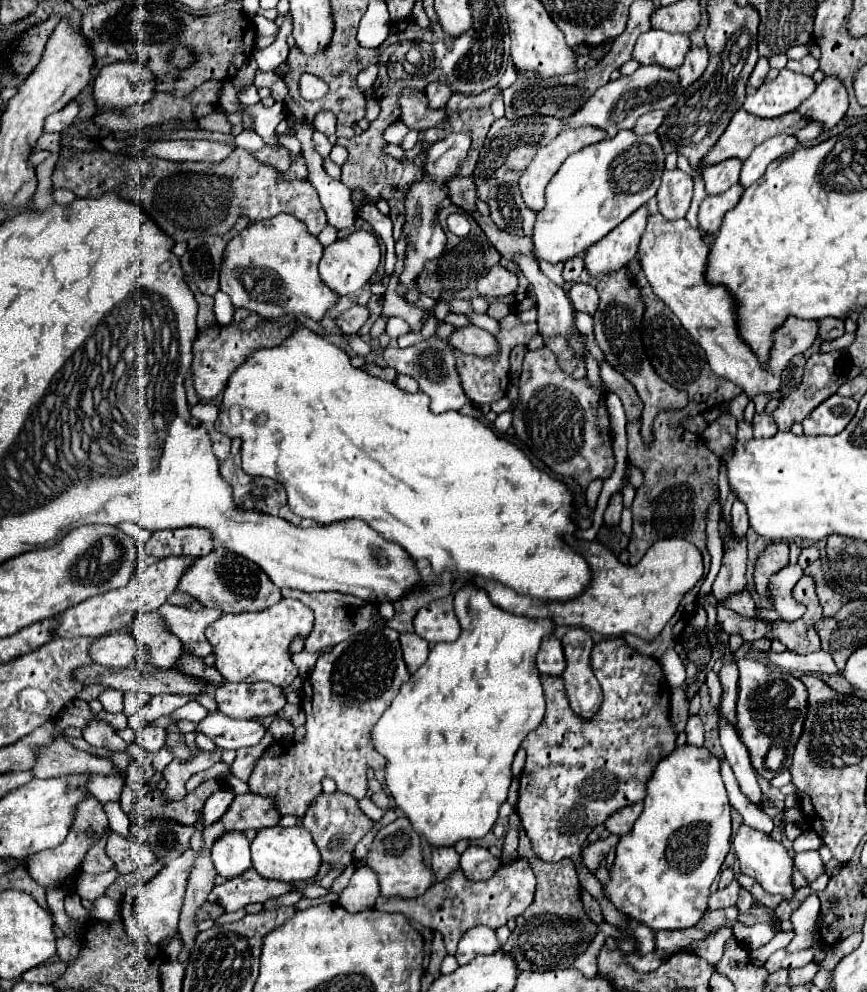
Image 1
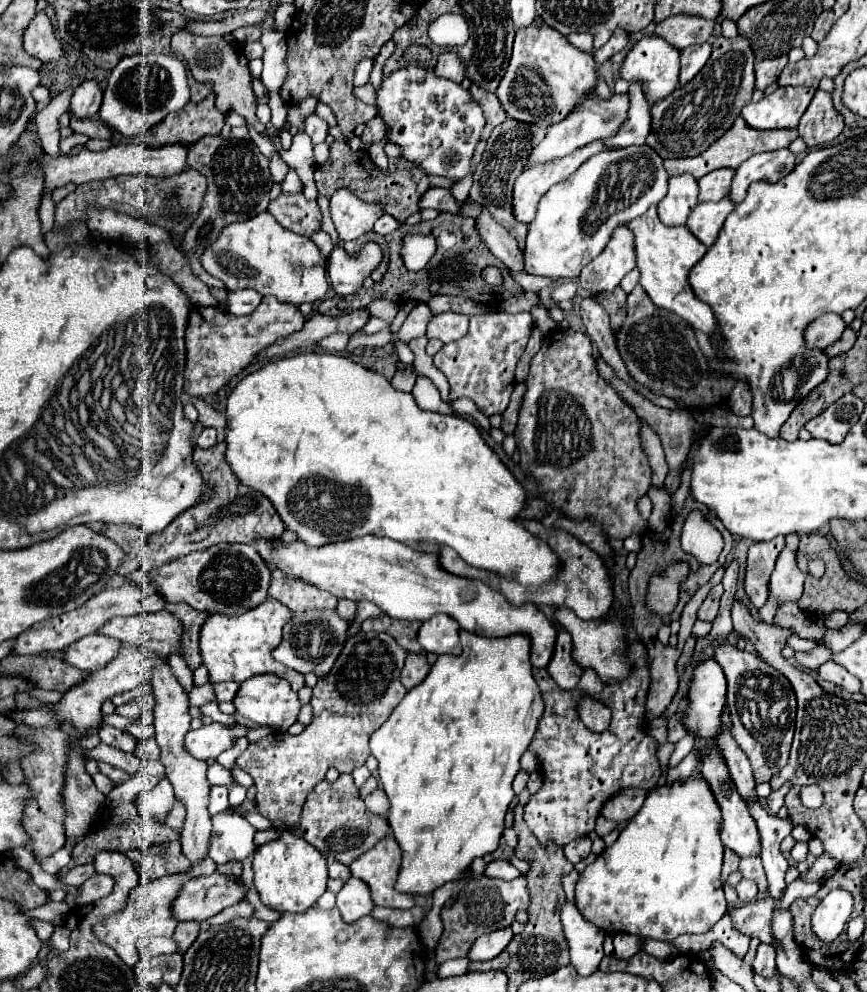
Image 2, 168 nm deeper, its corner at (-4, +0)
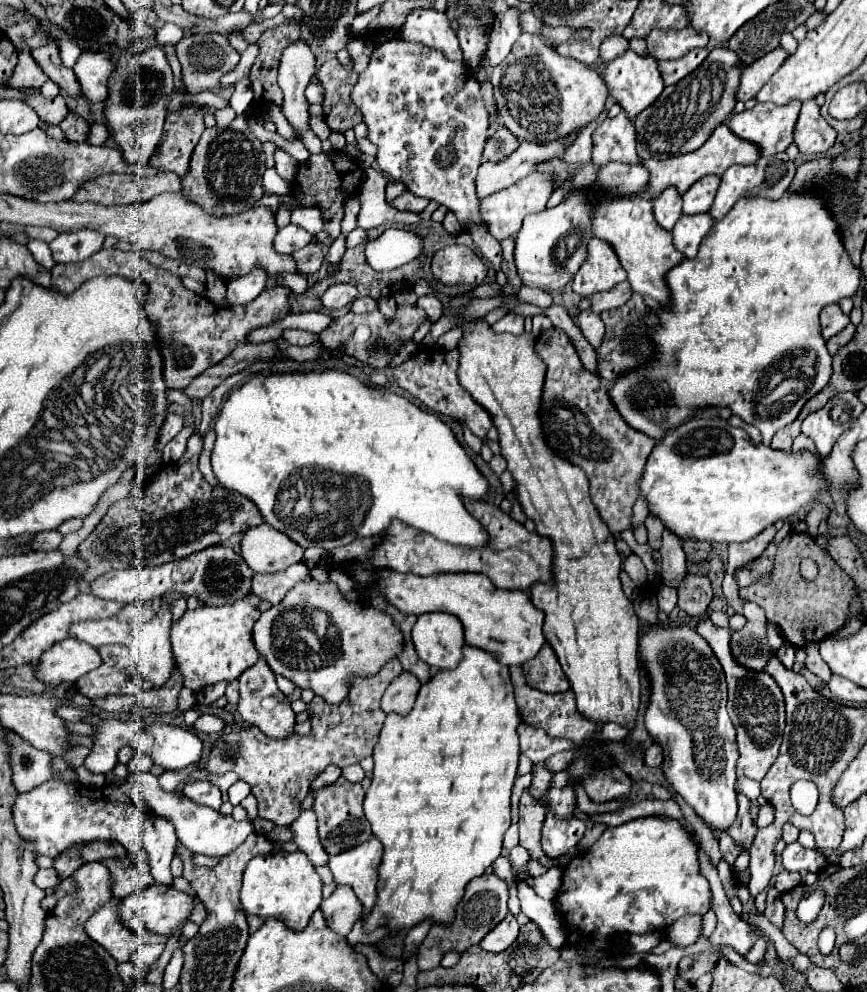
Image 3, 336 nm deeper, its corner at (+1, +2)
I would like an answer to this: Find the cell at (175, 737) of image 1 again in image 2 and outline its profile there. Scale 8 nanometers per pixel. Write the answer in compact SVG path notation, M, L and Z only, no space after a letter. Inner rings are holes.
M161 657L157 661L157 665L153 667L151 685L153 685L153 695L157 699L153 727L155 727L155 741L161 749L161 763L165 765L165 775L167 775L167 779L171 781L171 785L175 789L175 797L187 809L187 819L185 819L185 827L183 827L183 833L181 833L181 847L183 847L183 853L189 861L199 861L199 859L207 857L209 833L211 833L211 815L207 811L211 785L205 777L207 763L197 761L195 757L189 757L189 753L185 753L183 739L185 739L185 733L189 731L189 723L191 723L189 697L183 691L183 687L179 685L177 677L173 675L173 671L167 663L167 657Z

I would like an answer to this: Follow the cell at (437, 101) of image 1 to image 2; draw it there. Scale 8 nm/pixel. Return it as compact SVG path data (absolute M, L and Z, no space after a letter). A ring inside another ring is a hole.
M445 51L445 53L441 53L439 59L437 59L435 73L437 73L439 77L449 77L451 81L461 83L461 81L465 79L465 63L459 59L457 53Z

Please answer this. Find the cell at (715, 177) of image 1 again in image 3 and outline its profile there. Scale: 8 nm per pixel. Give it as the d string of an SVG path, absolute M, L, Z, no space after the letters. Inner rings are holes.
M706 175L700 181L696 181L684 195L684 213L686 215L696 215L696 213L704 213L712 207L714 195L718 191L720 185L720 177L716 175Z

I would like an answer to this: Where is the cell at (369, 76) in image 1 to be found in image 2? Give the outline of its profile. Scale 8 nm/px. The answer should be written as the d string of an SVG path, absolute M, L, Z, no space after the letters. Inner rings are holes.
M361 59L357 65L355 65L355 85L363 85L369 81L369 73L371 73L371 65L373 61L371 59Z

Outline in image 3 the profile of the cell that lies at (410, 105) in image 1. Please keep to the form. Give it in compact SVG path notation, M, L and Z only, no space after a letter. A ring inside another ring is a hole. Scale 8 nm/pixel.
M404 39L388 41L374 49L366 71L360 73L358 83L352 89L352 101L364 115L368 139L378 145L378 167L388 173L390 179L402 181L408 191L418 197L448 207L460 223L488 229L488 223L484 223L480 215L480 199L476 199L476 171L482 163L488 111L484 109L480 85L466 65L448 61L440 51L422 43L410 43Z

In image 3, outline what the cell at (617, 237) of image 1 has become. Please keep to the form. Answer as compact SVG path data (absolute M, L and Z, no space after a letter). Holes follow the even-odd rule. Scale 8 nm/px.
M594 237L588 243L588 259L576 273L572 289L580 297L588 297L592 293L608 291L624 279L624 269L620 267L620 261L616 259L612 247L608 247L608 243L604 243L602 239Z

